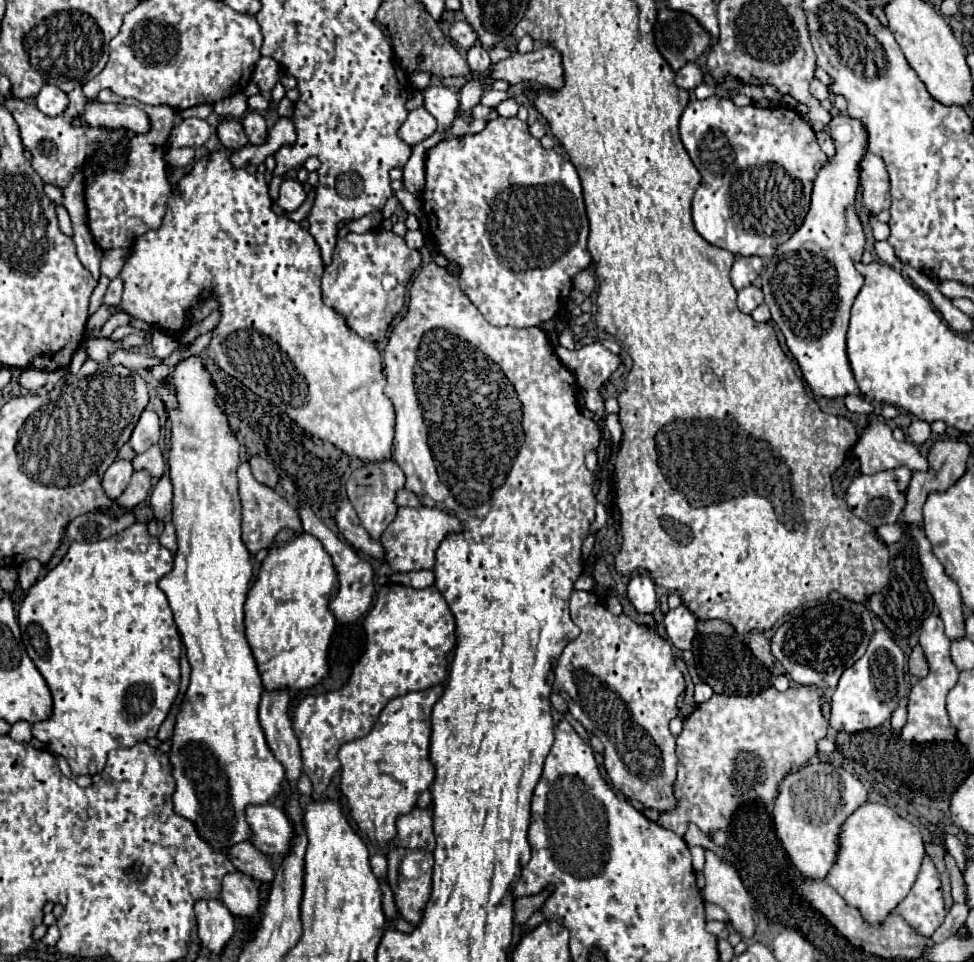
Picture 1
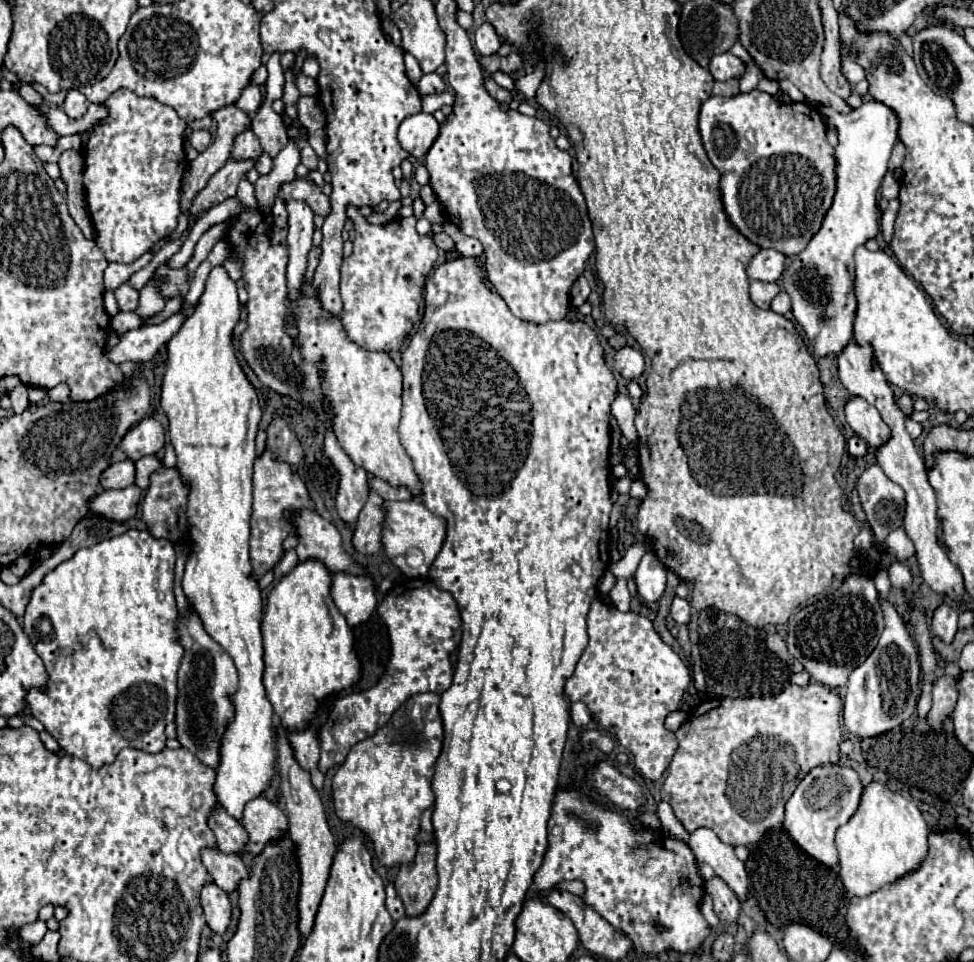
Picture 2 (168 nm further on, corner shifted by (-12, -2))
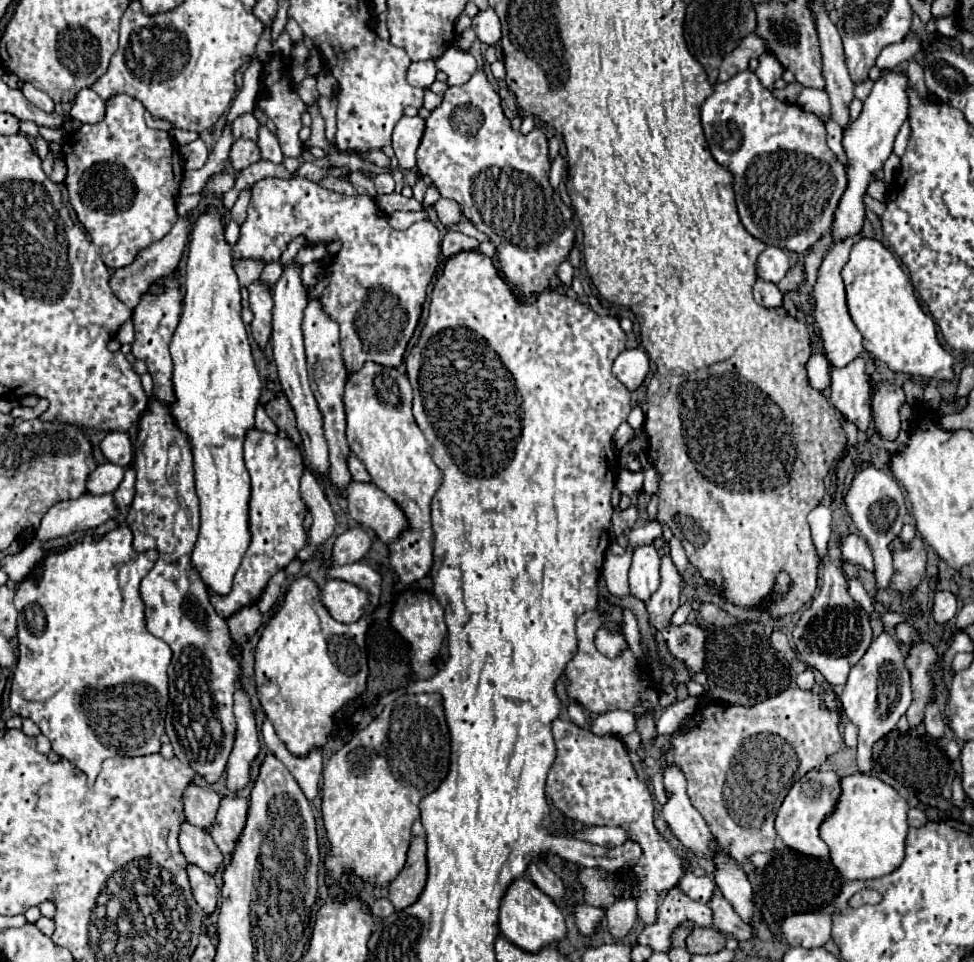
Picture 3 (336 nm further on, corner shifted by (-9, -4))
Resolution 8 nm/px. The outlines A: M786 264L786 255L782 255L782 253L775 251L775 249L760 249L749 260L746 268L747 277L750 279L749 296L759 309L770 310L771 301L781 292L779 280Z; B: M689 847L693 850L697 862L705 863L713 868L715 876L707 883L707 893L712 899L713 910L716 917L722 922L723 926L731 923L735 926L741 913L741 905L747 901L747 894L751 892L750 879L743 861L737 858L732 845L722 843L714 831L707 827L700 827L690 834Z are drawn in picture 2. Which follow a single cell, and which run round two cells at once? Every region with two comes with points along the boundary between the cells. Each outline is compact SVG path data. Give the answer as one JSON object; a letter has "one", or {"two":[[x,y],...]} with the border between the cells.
{"A":{"two":[[750,280],[764,281],[778,282]]},"B":{"two":[[715,876],[734,893],[740,902]]}}

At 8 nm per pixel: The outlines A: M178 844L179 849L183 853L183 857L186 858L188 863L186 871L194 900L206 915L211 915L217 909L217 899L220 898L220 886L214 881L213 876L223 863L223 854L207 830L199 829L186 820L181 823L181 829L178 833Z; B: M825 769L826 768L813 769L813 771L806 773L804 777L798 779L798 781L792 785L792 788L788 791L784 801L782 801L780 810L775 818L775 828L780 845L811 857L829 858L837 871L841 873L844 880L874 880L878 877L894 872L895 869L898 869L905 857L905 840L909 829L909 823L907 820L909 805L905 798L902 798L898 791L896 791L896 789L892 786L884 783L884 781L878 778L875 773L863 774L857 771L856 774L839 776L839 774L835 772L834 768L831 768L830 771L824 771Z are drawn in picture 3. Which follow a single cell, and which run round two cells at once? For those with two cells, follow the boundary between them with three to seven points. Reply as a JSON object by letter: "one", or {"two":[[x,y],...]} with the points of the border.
{"A":{"two":[[188,864],[196,864],[213,875]]},"B":{"two":[[841,776],[837,801],[818,827],[819,837],[827,846],[829,857]]}}

